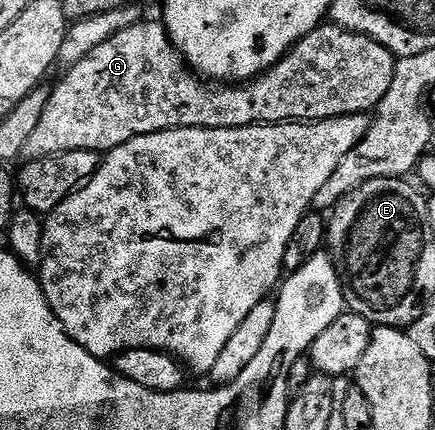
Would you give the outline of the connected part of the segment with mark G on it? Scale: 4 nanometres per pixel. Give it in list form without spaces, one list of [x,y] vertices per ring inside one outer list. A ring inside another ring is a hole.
[[[142,19],[136,21],[131,27],[119,31],[119,35],[111,35],[111,39],[107,39],[107,43],[99,43],[99,47],[95,47],[95,51],[91,51],[91,55],[87,55],[87,59],[79,59],[79,63],[68,66],[64,70],[65,78],[57,86],[52,86],[49,102],[46,109],[43,110],[43,116],[40,117],[35,131],[29,136],[24,156],[28,159],[39,159],[40,157],[59,155],[67,151],[95,151],[104,155],[110,149],[119,147],[139,135],[147,135],[155,131],[167,131],[168,129],[186,129],[187,127],[238,129],[248,125],[283,125],[286,121],[308,123],[311,121],[322,121],[323,119],[335,119],[343,115],[355,115],[356,113],[368,114],[370,111],[376,110],[377,104],[384,99],[387,91],[391,91],[391,79],[395,75],[397,63],[398,58],[394,57],[391,51],[387,51],[387,47],[383,47],[383,43],[375,43],[375,39],[371,39],[367,35],[340,29],[339,26],[332,23],[322,23],[318,25],[315,31],[311,31],[301,40],[299,44],[293,46],[285,56],[280,57],[260,77],[255,77],[252,81],[244,83],[206,83],[185,64],[184,57],[174,47],[173,40],[169,38],[169,33],[165,30],[164,24],[160,20],[148,21],[148,19]]]

